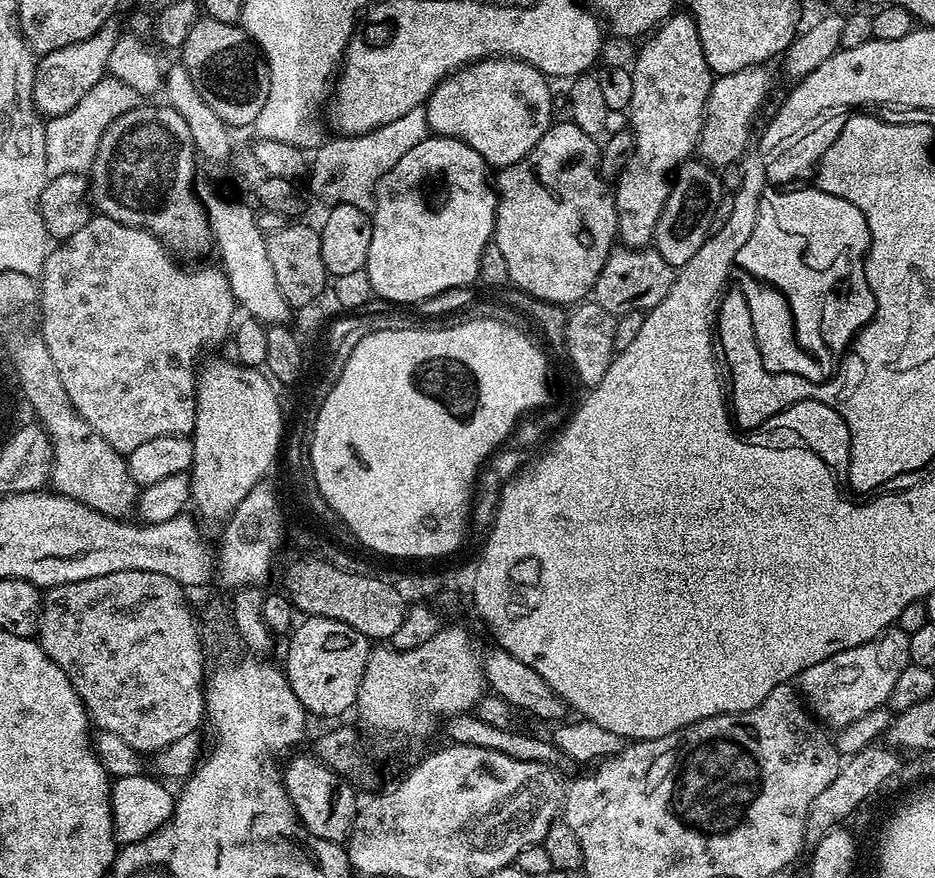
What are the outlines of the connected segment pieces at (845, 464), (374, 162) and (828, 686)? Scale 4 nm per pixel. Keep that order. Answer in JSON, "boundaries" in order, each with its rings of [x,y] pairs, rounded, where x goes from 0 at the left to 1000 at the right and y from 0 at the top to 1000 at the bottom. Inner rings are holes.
{"boundaries":[[[[874,456],[849,458],[841,467],[828,472],[828,476],[815,481],[813,486],[803,489],[799,493],[798,500],[806,508],[861,510],[875,517],[875,522],[879,522],[879,526],[883,526],[883,531],[890,536],[890,541],[894,543],[895,548],[903,549],[907,546],[909,490],[903,477],[896,472],[896,467]]],[[[452,122],[437,125],[430,130],[430,134],[421,134],[421,139],[413,139],[411,144],[404,144],[395,150],[388,150],[382,155],[365,155],[359,159],[348,158],[345,163],[337,170],[332,182],[332,206],[334,205],[334,219],[347,231],[347,235],[356,232],[369,232],[370,235],[383,235],[383,239],[397,243],[402,236],[402,221],[406,213],[406,205],[421,189],[426,189],[426,183],[447,166],[447,162],[458,158],[460,147],[458,136]]],[[[957,713],[951,715],[944,723],[937,726],[928,732],[919,733],[909,740],[897,741],[896,745],[889,746],[888,749],[875,754],[874,757],[864,760],[853,772],[855,787],[867,809],[867,812],[882,826],[892,827],[897,831],[905,826],[913,823],[918,818],[933,811],[937,806],[944,805],[951,795],[951,790],[956,784],[961,768],[974,755],[972,749],[972,727],[973,722]]]]}

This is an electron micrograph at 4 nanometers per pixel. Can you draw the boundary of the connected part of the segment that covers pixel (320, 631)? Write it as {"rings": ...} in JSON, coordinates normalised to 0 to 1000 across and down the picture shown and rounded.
{"rings":[[[329,702],[318,710],[308,731],[306,769],[326,812],[335,817],[364,815],[371,806],[373,810],[381,801],[383,781],[391,763],[396,729],[370,708]]]}

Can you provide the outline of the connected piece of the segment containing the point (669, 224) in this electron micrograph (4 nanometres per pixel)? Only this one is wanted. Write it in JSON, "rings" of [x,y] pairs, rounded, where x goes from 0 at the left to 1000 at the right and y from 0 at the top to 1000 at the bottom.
{"rings":[[[740,180],[728,187],[722,197],[719,215],[712,226],[712,235],[704,248],[699,270],[699,284],[722,308],[726,308],[734,298],[738,298],[738,294],[742,294],[742,289],[747,289],[751,276],[756,273],[759,268],[761,245],[772,222],[770,205],[766,202],[766,196],[767,192],[765,190],[758,189],[748,181]]]}

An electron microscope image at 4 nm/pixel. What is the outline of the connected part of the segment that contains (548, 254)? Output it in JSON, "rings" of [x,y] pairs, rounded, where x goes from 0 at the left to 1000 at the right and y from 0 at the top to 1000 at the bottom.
{"rings":[[[591,140],[584,153],[580,153],[575,166],[563,175],[563,180],[529,197],[532,224],[528,277],[541,294],[541,304],[545,306],[544,320],[557,333],[566,333],[584,344],[612,349],[624,343],[634,331],[637,318],[644,311],[661,270],[659,224],[651,206],[642,199],[642,169],[639,161],[618,148],[616,140],[606,140]]]}

